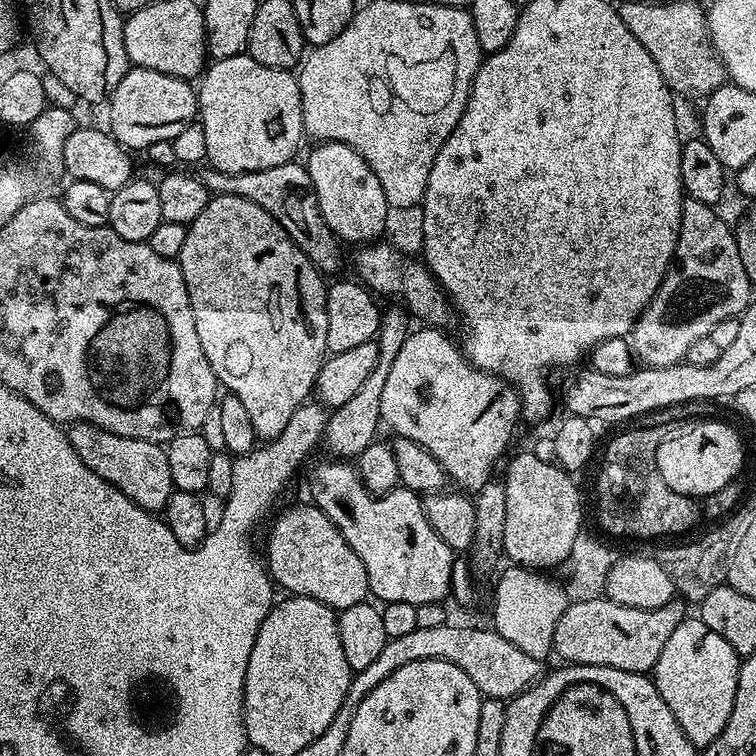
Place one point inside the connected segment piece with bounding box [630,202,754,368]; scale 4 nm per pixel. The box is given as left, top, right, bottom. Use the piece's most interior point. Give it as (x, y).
(706, 283)

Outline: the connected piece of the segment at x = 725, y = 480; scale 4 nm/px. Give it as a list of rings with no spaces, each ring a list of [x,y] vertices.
[[[704,420],[701,424],[678,433],[677,436],[665,435],[656,446],[656,461],[658,474],[662,474],[662,482],[666,482],[670,490],[683,496],[703,498],[714,494],[714,490],[722,490],[722,486],[726,486],[741,475],[739,472],[744,468],[744,444],[730,425],[723,424],[720,420]]]

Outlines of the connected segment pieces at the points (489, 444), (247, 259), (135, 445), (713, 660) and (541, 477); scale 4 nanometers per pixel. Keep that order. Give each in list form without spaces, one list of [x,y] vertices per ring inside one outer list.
[[[420,326],[420,329],[409,331],[406,342],[402,342],[402,350],[398,350],[398,355],[394,357],[394,366],[390,366],[390,374],[386,374],[386,387],[382,390],[382,410],[380,411],[381,421],[385,425],[388,424],[393,428],[393,433],[402,438],[410,438],[410,442],[418,442],[418,446],[422,446],[426,450],[430,450],[430,454],[434,454],[434,458],[438,458],[438,462],[442,466],[442,470],[448,476],[449,481],[457,489],[463,490],[465,493],[474,494],[478,490],[482,490],[482,486],[486,486],[486,482],[493,479],[496,463],[500,460],[500,455],[508,448],[508,443],[512,440],[512,431],[516,428],[516,423],[521,423],[520,414],[520,395],[511,384],[507,384],[500,376],[494,375],[492,372],[484,372],[480,368],[475,368],[473,364],[465,358],[463,351],[448,336],[443,336],[441,329],[436,326]]]
[[[213,195],[209,199],[206,210],[202,210],[202,214],[198,214],[198,218],[194,218],[194,222],[187,225],[187,230],[186,243],[182,245],[178,263],[186,278],[186,290],[190,294],[190,306],[194,310],[194,326],[198,326],[198,342],[202,342],[202,354],[206,354],[206,362],[210,362],[210,370],[214,370],[217,381],[223,387],[225,384],[228,387],[225,389],[231,395],[236,396],[238,402],[242,402],[242,406],[246,406],[257,437],[261,441],[271,442],[282,434],[282,430],[286,430],[286,422],[290,422],[294,410],[298,410],[298,406],[313,395],[318,370],[326,359],[328,352],[326,346],[326,294],[328,290],[325,277],[312,265],[310,258],[306,254],[302,254],[302,250],[296,248],[294,241],[286,234],[286,230],[277,220],[270,218],[270,214],[266,214],[266,210],[262,210],[262,206],[241,196]]]
[[[74,424],[67,429],[70,446],[98,474],[98,478],[106,478],[126,498],[133,500],[138,506],[142,506],[147,512],[153,514],[163,513],[168,499],[174,491],[170,478],[170,462],[167,451],[161,445],[154,442],[146,442],[138,438],[126,438],[114,434],[110,430],[102,430],[93,424]]]
[[[685,618],[670,634],[666,646],[662,646],[662,654],[658,654],[658,662],[654,669],[654,683],[658,694],[662,694],[662,702],[670,706],[670,714],[678,718],[678,726],[702,750],[722,730],[726,730],[726,722],[730,722],[730,710],[734,710],[734,694],[738,690],[738,674],[742,660],[736,651],[706,622],[698,618]]]
[[[530,450],[520,452],[502,473],[506,490],[506,522],[504,523],[504,556],[513,565],[533,570],[548,570],[555,564],[564,564],[573,549],[574,540],[582,530],[584,508],[580,505],[580,492],[571,475],[557,463],[542,462]]]

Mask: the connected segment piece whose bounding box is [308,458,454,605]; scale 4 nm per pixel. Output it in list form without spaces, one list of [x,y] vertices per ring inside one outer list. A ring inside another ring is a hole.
[[[327,458],[321,464],[316,464],[308,472],[308,488],[312,491],[311,503],[323,510],[334,522],[336,529],[346,538],[346,542],[362,558],[362,566],[366,566],[368,591],[377,601],[410,602],[411,604],[425,604],[426,602],[441,602],[451,593],[451,568],[454,553],[442,538],[430,526],[424,513],[423,499],[417,493],[403,486],[397,486],[384,496],[373,496],[366,491],[364,483],[356,473],[351,463],[339,458]]]

